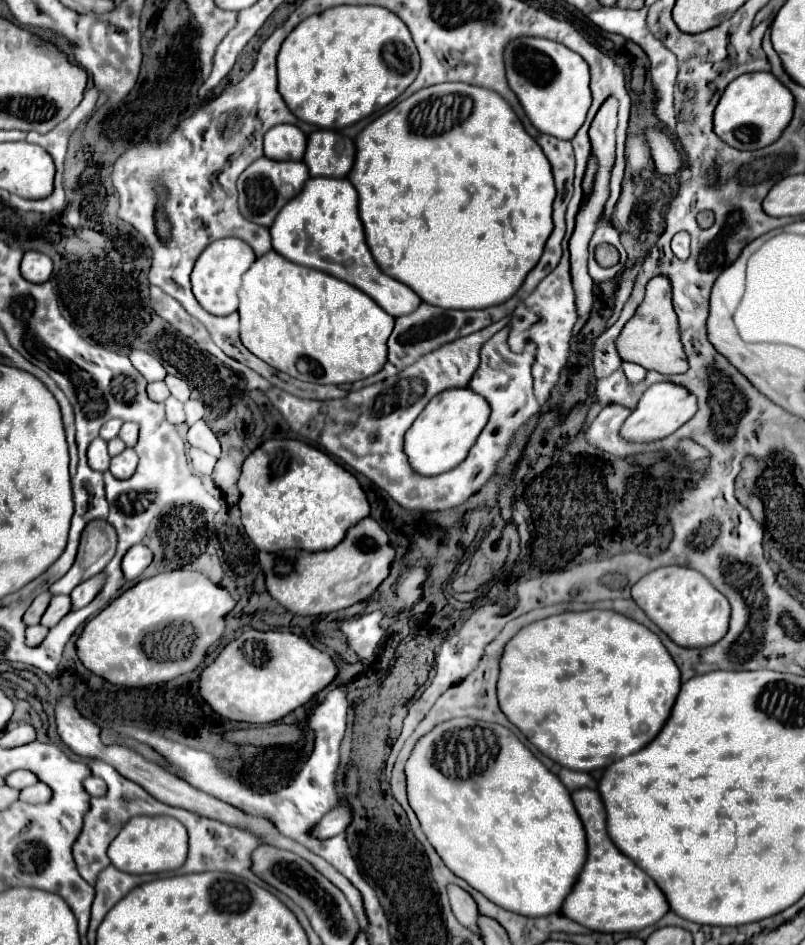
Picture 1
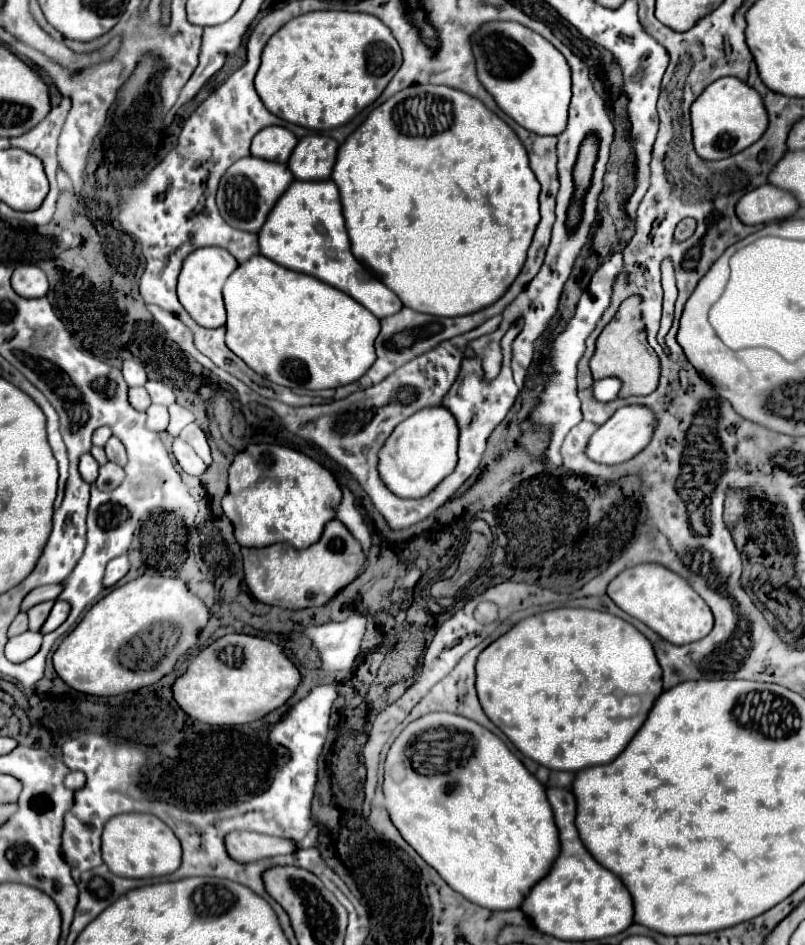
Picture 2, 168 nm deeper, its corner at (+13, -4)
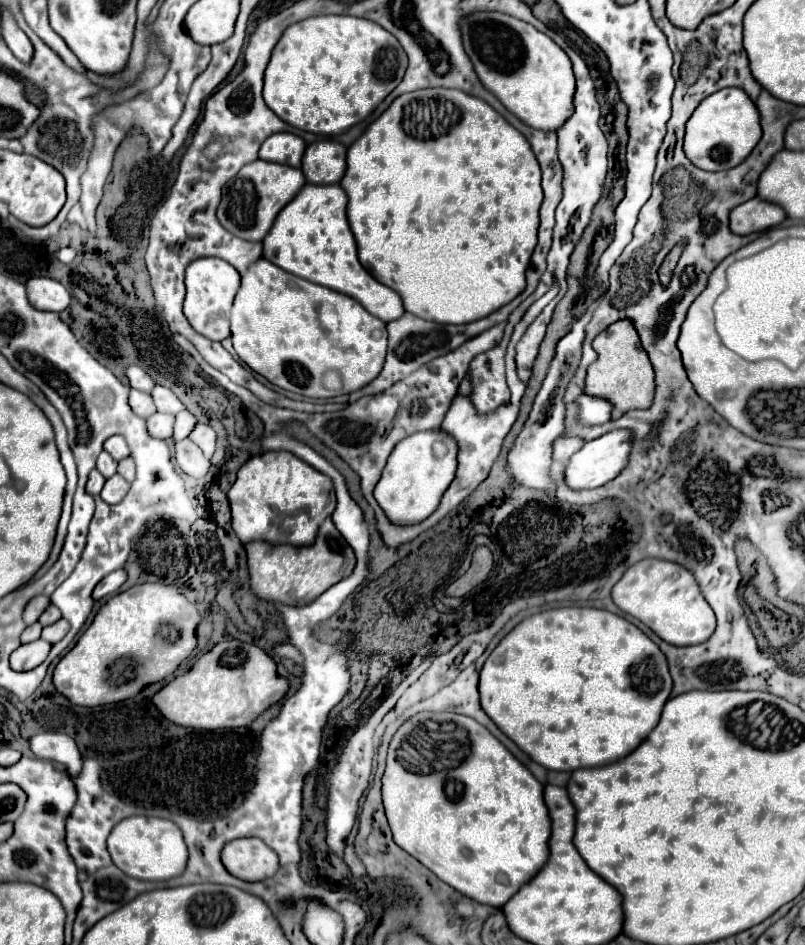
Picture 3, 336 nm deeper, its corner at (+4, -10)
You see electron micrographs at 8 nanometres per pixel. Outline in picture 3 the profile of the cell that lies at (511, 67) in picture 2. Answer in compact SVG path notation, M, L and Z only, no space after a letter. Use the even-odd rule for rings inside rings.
M472 12L460 20L462 44L484 84L514 116L538 130L558 130L572 114L574 72L566 52L546 34L502 12Z

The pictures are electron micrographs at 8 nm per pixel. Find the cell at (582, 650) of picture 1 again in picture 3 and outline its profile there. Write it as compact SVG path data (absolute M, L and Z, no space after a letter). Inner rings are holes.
M564 606L564 608L552 608L546 612L532 614L524 618L518 626L514 626L502 642L492 650L488 660L484 662L480 670L480 702L484 712L492 718L492 722L512 740L516 746L526 752L534 762L548 770L578 770L578 768L594 768L594 766L604 766L610 762L616 762L624 756L628 756L638 744L652 732L652 728L660 720L660 712L664 708L664 702L668 700L672 690L672 678L668 672L666 656L660 652L660 648L632 622L626 618L612 614L608 610L598 610L598 608L588 608L588 606Z

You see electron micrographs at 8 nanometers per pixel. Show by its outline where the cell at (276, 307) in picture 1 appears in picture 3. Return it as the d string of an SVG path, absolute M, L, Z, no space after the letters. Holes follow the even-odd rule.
M266 258L254 262L242 276L242 286L236 294L230 322L230 338L242 362L268 378L268 382L314 399L329 399L364 388L380 374L387 354L386 324L376 316L370 316L362 304L346 294L288 274Z

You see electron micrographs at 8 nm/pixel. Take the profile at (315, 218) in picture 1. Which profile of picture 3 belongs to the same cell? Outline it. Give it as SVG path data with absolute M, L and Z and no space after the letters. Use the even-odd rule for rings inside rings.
M306 184L302 192L298 192L298 196L286 204L286 208L282 208L274 228L266 234L264 258L290 274L352 296L370 314L384 322L398 320L404 314L400 296L392 288L376 282L376 278L372 278L358 262L356 240L346 220L346 204L348 196L340 184Z

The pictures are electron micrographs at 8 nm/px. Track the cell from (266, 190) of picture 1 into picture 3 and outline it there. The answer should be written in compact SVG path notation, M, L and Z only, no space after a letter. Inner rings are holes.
M254 160L240 168L240 172L226 182L222 190L222 202L218 206L220 224L234 236L250 242L260 242L272 228L278 212L300 192L306 178L300 168L290 168L286 164Z

